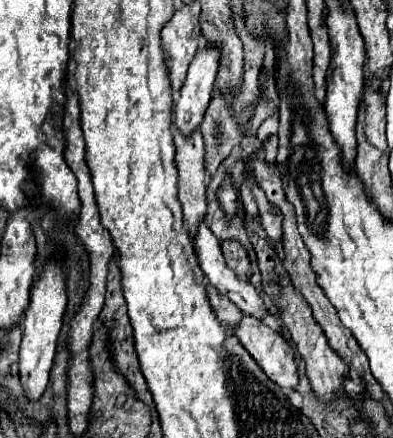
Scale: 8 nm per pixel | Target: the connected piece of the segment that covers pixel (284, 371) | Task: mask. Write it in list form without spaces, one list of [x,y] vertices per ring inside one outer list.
[[[243,315],[243,319],[233,327],[233,333],[273,383],[281,389],[295,389],[297,365],[293,349],[281,333],[251,315]]]

